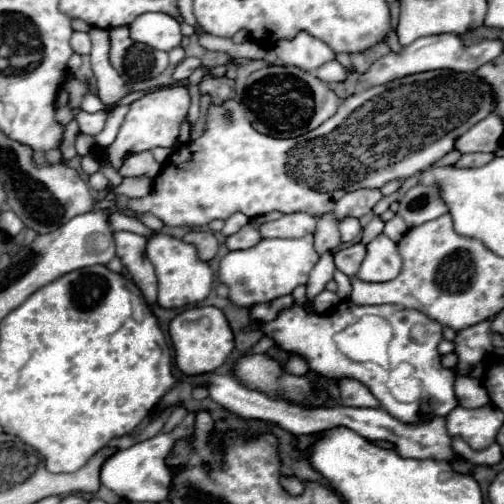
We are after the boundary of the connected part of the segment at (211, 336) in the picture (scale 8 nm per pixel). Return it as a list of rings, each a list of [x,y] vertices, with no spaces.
[[[211,305],[193,307],[193,309],[179,313],[169,325],[169,335],[171,335],[173,347],[175,347],[175,365],[185,375],[209,373],[209,371],[219,369],[235,347],[233,331],[229,327],[227,317],[223,315],[221,309],[211,307]]]

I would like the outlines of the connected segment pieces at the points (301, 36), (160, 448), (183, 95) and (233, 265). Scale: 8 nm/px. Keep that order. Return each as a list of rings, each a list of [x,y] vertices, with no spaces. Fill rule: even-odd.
[[[305,31],[297,33],[293,39],[277,41],[275,53],[281,63],[295,65],[303,71],[313,71],[319,65],[323,65],[323,61],[335,59],[335,53],[329,45],[325,45],[317,37],[311,37]]]
[[[189,411],[187,417],[169,433],[157,433],[155,437],[141,441],[129,449],[117,451],[103,463],[101,469],[101,485],[115,491],[119,497],[135,503],[135,501],[167,501],[171,495],[173,477],[179,473],[179,467],[169,467],[167,457],[171,455],[177,441],[189,441],[195,435],[195,413]]]
[[[183,85],[161,87],[161,89],[145,93],[143,97],[131,104],[131,109],[124,118],[115,143],[107,147],[105,153],[101,153],[101,157],[111,161],[111,165],[119,169],[119,161],[123,161],[127,153],[141,153],[141,151],[155,149],[155,147],[173,147],[173,143],[179,137],[179,127],[183,119],[187,117],[189,105],[191,105],[191,97],[189,97],[187,87]]]
[[[313,233],[301,237],[301,239],[261,239],[255,247],[245,249],[245,251],[229,251],[221,263],[219,263],[219,281],[223,285],[227,285],[229,289],[229,301],[237,307],[253,307],[257,303],[269,303],[277,297],[289,295],[293,293],[293,289],[297,285],[307,285],[309,281],[309,273],[315,267],[315,263],[319,261],[319,255],[313,247]]]

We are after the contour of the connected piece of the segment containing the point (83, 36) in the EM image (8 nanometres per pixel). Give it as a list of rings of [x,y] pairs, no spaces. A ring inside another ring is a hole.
[[[73,33],[71,37],[71,49],[79,55],[89,55],[91,51],[91,39],[87,33]]]

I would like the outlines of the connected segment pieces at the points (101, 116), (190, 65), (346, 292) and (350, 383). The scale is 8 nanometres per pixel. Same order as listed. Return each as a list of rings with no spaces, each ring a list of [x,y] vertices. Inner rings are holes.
[[[73,109],[73,117],[79,123],[80,132],[91,136],[96,136],[96,133],[100,132],[103,123],[105,123],[105,113],[103,111],[91,115],[83,109]]]
[[[187,57],[185,61],[181,61],[181,63],[175,67],[173,77],[179,79],[179,81],[185,81],[185,79],[189,79],[189,75],[193,73],[193,69],[197,69],[197,67],[201,67],[201,59],[199,59],[199,57]]]
[[[336,270],[333,279],[337,284],[337,295],[341,300],[347,300],[352,291],[351,278]]]
[[[339,379],[339,391],[341,391],[341,405],[349,407],[379,407],[379,401],[375,395],[357,379]]]

